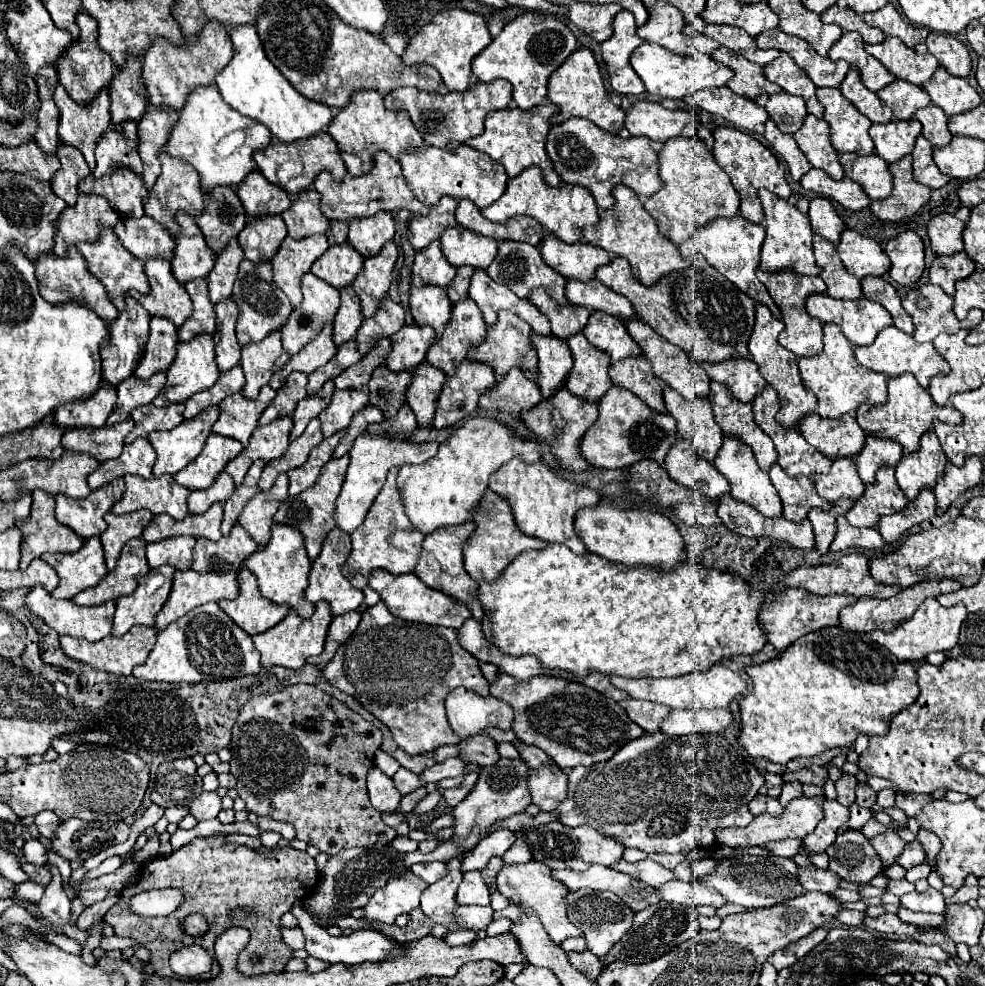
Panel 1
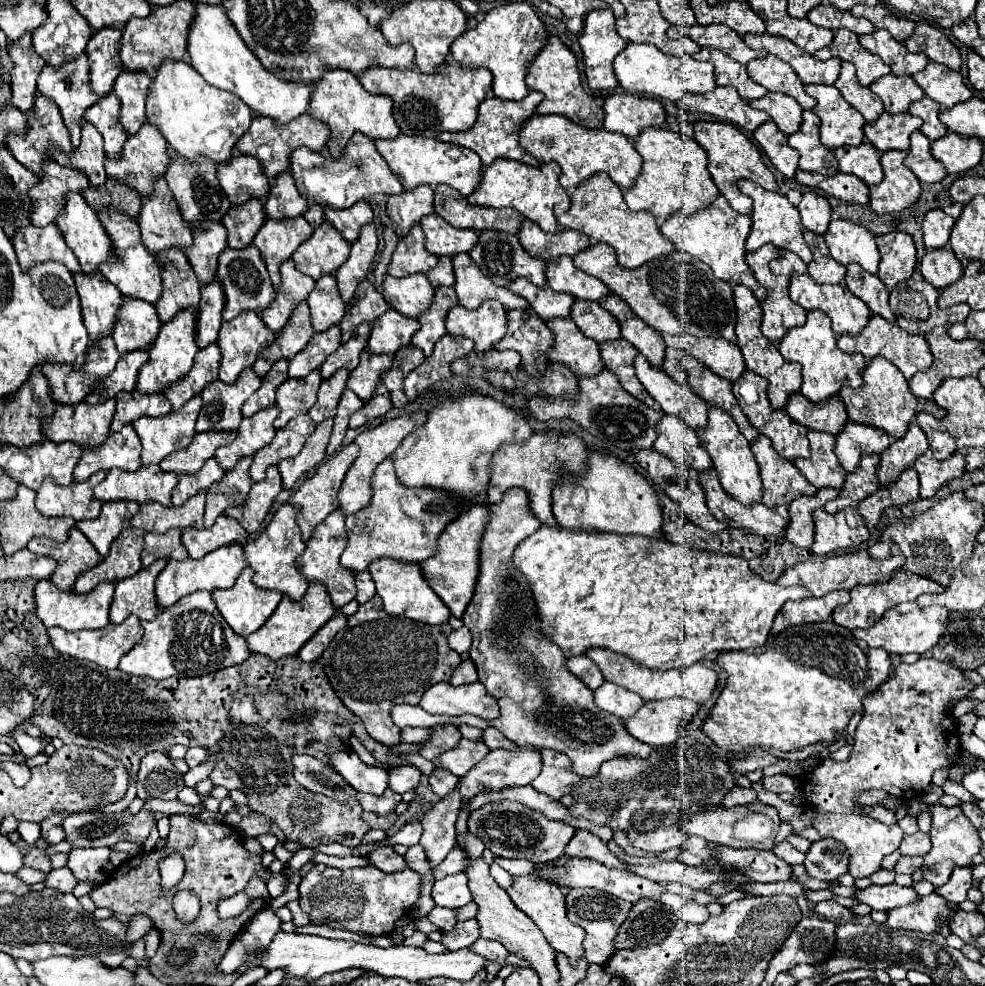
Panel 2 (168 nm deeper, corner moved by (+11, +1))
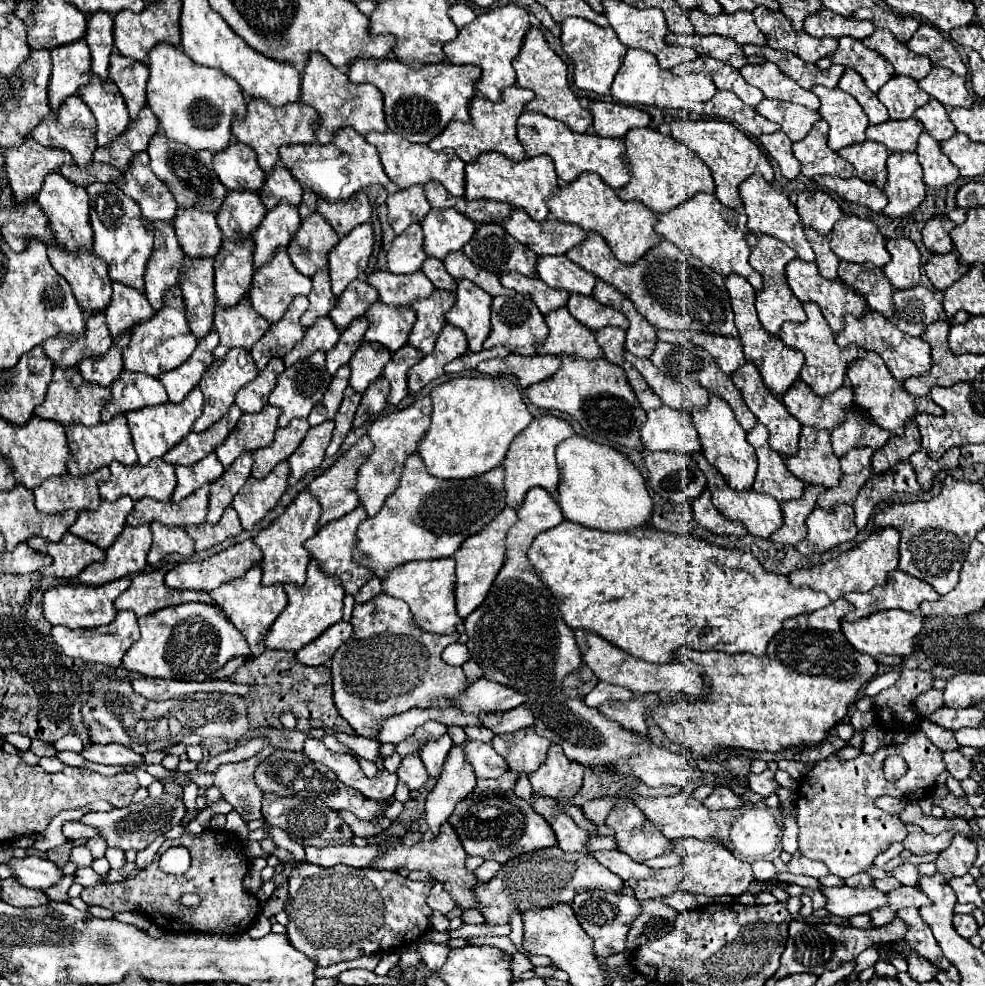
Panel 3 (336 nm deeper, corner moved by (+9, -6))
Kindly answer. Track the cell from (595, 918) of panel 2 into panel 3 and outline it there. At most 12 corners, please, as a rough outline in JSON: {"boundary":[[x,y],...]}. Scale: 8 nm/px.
{"boundary":[[630,886],[588,890],[570,904],[606,958],[626,950],[642,912]]}

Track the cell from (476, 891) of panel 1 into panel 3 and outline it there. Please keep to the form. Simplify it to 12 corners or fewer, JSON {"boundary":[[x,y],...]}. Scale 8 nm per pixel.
{"boundary":[[440,882],[432,884],[426,902],[442,914],[456,906]]}

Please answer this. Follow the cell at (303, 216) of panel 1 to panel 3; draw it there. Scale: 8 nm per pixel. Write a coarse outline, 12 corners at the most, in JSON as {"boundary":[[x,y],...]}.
{"boundary":[[284,166],[266,176],[262,204],[274,208],[280,200],[298,206],[302,186]]}

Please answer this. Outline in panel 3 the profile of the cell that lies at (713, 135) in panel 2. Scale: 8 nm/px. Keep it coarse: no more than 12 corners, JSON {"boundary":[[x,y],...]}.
{"boundary":[[722,120],[670,122],[672,136],[712,170],[714,194],[742,208],[752,172],[774,180],[764,152]]}

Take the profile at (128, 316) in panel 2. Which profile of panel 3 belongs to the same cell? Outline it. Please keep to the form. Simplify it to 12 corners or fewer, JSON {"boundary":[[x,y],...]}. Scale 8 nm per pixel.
{"boundary":[[112,282],[104,316],[112,338],[148,320],[154,308],[136,288]]}

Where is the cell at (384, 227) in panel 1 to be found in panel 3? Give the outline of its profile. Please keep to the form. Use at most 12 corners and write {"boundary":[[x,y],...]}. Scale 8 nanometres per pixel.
{"boundary":[[364,192],[338,202],[318,198],[318,212],[340,236],[370,220]]}

